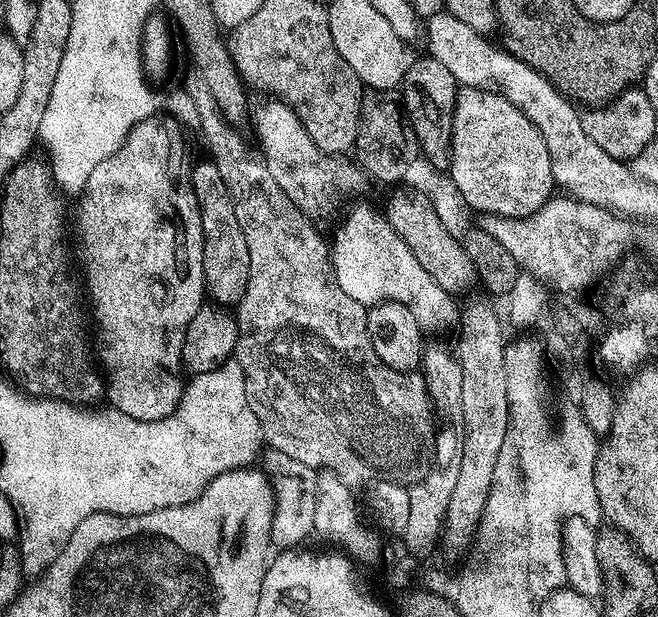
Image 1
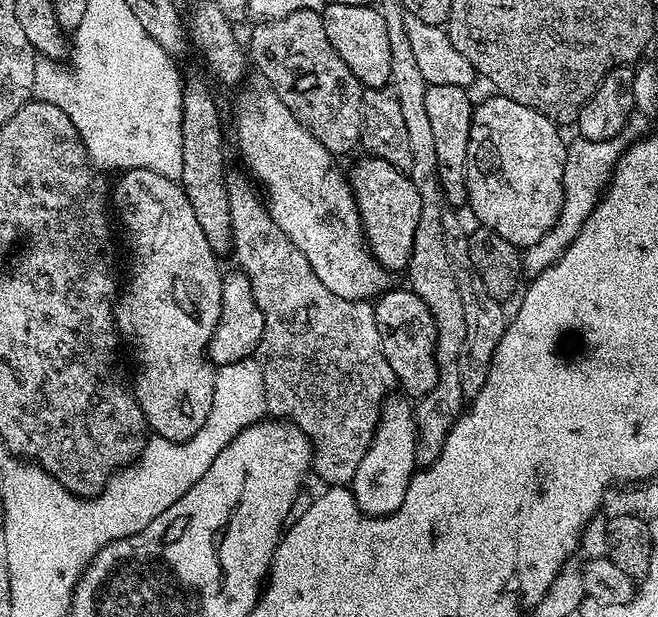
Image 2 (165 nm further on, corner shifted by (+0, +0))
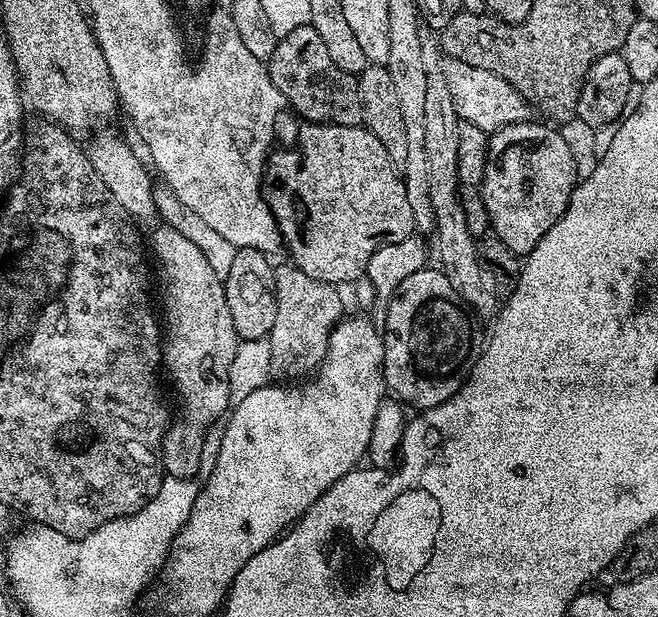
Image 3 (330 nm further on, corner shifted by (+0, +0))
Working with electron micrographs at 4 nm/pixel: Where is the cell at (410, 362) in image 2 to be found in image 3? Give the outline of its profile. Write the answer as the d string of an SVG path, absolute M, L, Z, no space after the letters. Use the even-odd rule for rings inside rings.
M425 266L418 270L418 274L410 274L410 278L398 286L396 295L388 301L388 310L383 313L382 320L385 385L391 391L393 388L405 405L413 404L416 410L433 408L458 394L486 347L486 332L480 329L481 321L464 303L458 290L450 286L450 278L446 278L446 274L436 266Z

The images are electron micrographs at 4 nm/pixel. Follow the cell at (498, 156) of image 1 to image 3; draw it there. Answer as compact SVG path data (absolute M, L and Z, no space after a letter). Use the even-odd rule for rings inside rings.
M532 123L511 124L489 135L486 174L480 184L491 235L515 253L520 248L528 253L536 249L542 234L568 209L570 194L578 183L576 156L567 138L547 128L552 127L547 123Z

